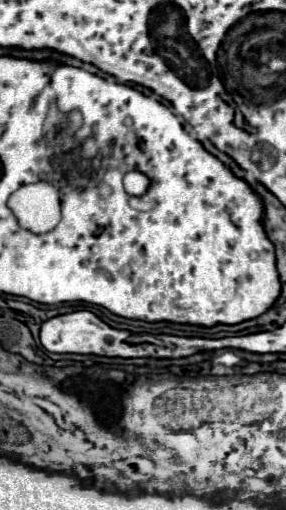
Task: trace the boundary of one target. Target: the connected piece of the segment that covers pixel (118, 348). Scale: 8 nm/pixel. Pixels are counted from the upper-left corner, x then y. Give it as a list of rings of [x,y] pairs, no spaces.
[[[75,311],[67,315],[53,317],[41,325],[41,345],[49,353],[81,353],[81,355],[101,355],[101,357],[123,357],[123,359],[133,359],[133,357],[153,357],[159,359],[159,345],[129,345],[125,341],[129,337],[127,331],[111,329],[107,323],[103,323],[97,315],[91,311]]]

